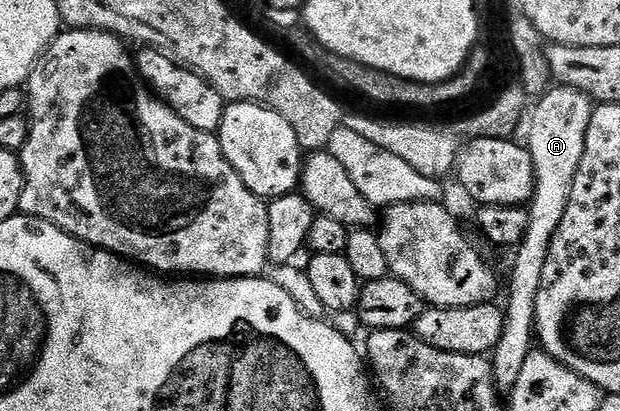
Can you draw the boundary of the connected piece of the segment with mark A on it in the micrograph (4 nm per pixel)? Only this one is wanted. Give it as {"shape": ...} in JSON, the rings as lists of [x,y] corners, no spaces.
{"shape":[[[551,87],[545,96],[533,105],[530,122],[530,157],[534,167],[534,193],[526,212],[526,233],[519,242],[514,256],[514,269],[510,272],[510,301],[504,304],[505,324],[498,345],[492,351],[494,382],[497,391],[509,394],[523,369],[524,360],[536,344],[534,311],[536,296],[542,284],[544,262],[552,246],[560,222],[564,222],[564,210],[568,210],[568,198],[576,182],[576,170],[580,170],[580,158],[584,158],[584,142],[588,134],[588,122],[592,118],[595,101],[575,88]]]}

